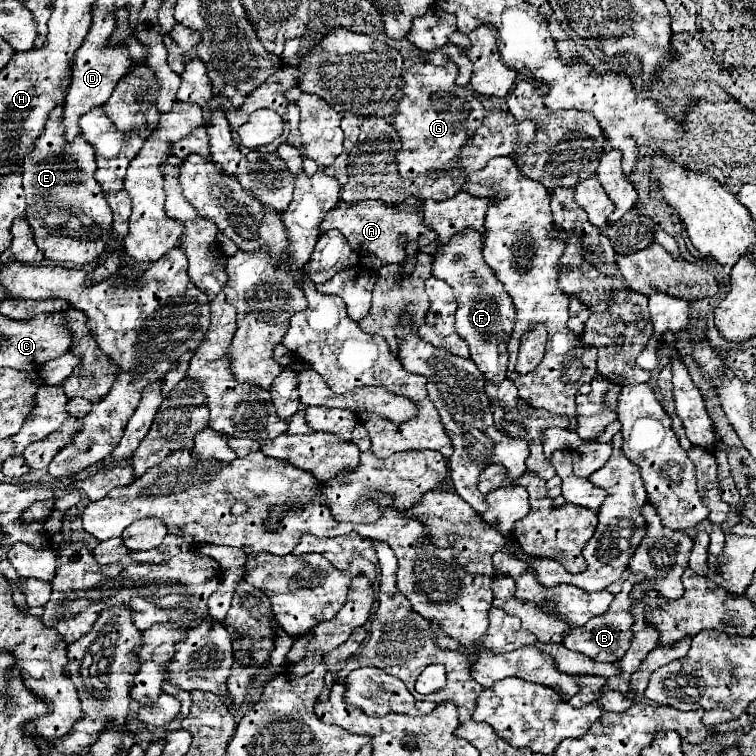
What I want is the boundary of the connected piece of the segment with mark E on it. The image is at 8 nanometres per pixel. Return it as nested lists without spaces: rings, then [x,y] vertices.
[[[59,104],[49,114],[45,130],[33,144],[33,150],[21,162],[27,194],[25,218],[47,260],[89,264],[107,252],[111,242],[111,210],[95,180],[95,170],[93,146],[81,134],[73,142],[65,140],[63,104]]]

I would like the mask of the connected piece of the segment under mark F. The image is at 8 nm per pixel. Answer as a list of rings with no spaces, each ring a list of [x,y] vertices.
[[[467,230],[465,234],[457,234],[457,238],[453,238],[453,242],[443,246],[435,254],[433,260],[435,260],[433,276],[443,278],[455,290],[455,298],[459,304],[455,314],[457,318],[455,330],[469,344],[473,362],[477,362],[477,368],[483,372],[483,376],[489,382],[493,384],[503,382],[507,372],[507,362],[509,362],[507,342],[513,330],[515,310],[503,286],[497,282],[497,276],[493,274],[493,270],[485,266],[483,238],[479,234],[473,234],[471,230]]]

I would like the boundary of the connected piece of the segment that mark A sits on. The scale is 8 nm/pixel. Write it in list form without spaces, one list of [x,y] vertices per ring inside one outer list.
[[[365,200],[359,204],[339,204],[330,210],[323,220],[320,232],[327,232],[329,228],[337,228],[349,242],[351,250],[365,256],[375,254],[385,264],[403,262],[405,260],[405,244],[399,244],[399,236],[407,236],[407,242],[417,240],[419,246],[427,246],[437,238],[437,232],[423,224],[423,210],[399,210],[397,204],[385,204],[381,200]]]

